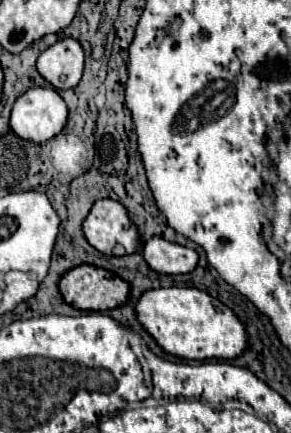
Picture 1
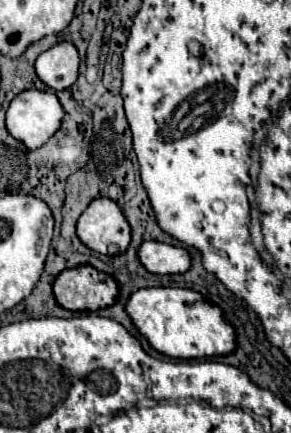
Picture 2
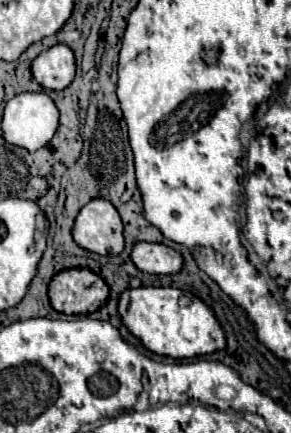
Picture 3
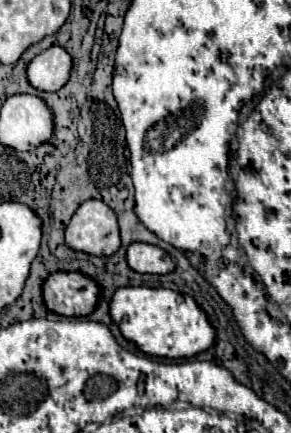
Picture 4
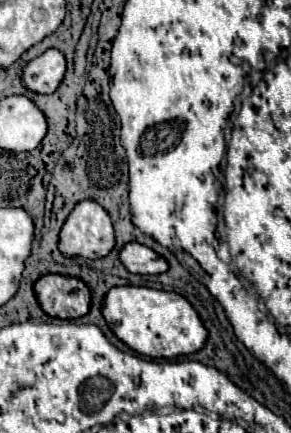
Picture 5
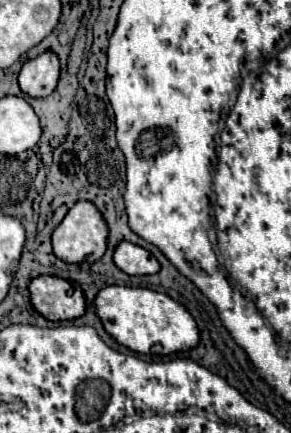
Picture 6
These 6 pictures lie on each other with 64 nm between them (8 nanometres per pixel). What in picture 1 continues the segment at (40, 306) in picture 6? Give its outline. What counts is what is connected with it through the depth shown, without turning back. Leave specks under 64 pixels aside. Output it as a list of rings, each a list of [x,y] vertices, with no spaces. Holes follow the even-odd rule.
[[[82,264],[66,272],[60,280],[64,300],[78,310],[110,310],[126,304],[130,284],[110,270]]]

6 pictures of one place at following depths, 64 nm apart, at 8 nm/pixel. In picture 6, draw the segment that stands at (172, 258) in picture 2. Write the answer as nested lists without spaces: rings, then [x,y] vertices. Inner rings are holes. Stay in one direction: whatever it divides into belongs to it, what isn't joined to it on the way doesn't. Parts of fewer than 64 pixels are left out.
[[[120,242],[114,252],[114,262],[126,274],[156,274],[160,270],[160,262],[142,246],[132,242]]]

